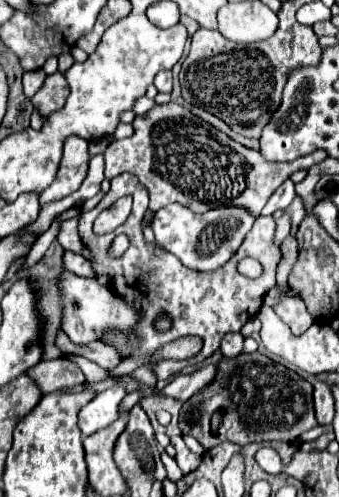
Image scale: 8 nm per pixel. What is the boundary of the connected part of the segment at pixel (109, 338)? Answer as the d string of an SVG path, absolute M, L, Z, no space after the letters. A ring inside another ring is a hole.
M119 174L117 178L111 180L111 190L103 196L103 200L91 212L83 212L79 216L79 236L81 236L83 246L91 252L89 262L93 266L95 276L97 278L107 276L113 294L117 294L117 298L125 298L129 302L129 306L137 306L137 310L141 310L141 322L137 322L137 326L133 326L133 330L127 330L125 334L121 334L119 330L105 330L105 334L101 336L103 344L115 348L121 358L141 358L143 366L147 366L147 364L151 364L153 354L165 342L173 342L175 338L187 336L187 334L203 338L203 348L197 356L183 360L183 362L159 360L153 364L153 374L157 376L157 380L169 380L173 374L179 374L185 366L201 364L205 358L209 358L219 348L219 342L221 342L221 352L225 358L235 358L241 352L243 336L239 334L239 330L249 318L253 318L259 312L259 308L263 304L263 296L275 286L275 268L281 260L281 252L277 246L273 246L273 232L275 232L273 216L259 216L255 220L253 228L249 230L249 234L245 236L245 242L239 246L237 254L225 266L221 266L215 272L189 270L173 254L169 254L167 250L163 250L157 244L151 244L143 238L141 220L147 210L147 204L149 204L147 190L137 182L137 178L133 178L133 174ZM127 194L133 196L133 210L131 210L129 218L115 232L97 236L93 232L93 220L97 218L97 214L101 210L109 208L117 198L127 196ZM117 234L125 234L129 238L129 248L121 258L113 260L107 256L107 246L111 244L111 240ZM247 256L255 256L255 260L259 260L261 266L265 268L259 278L247 278L237 270L237 264ZM161 310L167 312L169 316L173 316L173 328L165 334L157 334L153 330L153 320ZM131 336L137 336L137 340L139 340L137 348L133 348Z

